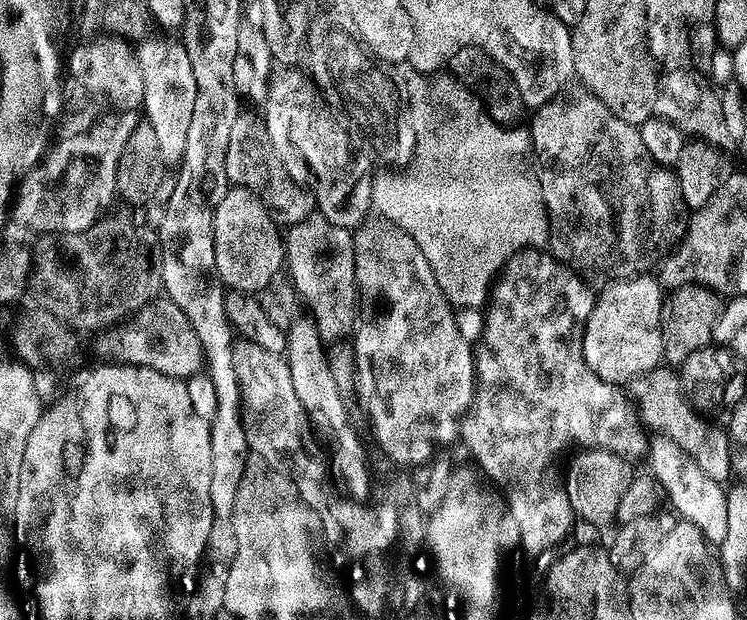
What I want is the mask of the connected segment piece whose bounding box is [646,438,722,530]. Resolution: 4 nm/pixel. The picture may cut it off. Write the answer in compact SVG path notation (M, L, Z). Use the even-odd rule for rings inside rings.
M659 438L647 449L648 464L655 482L668 495L672 508L681 521L688 521L697 530L707 530L721 523L722 488L717 481L711 480L703 470L681 450L676 443L667 438Z

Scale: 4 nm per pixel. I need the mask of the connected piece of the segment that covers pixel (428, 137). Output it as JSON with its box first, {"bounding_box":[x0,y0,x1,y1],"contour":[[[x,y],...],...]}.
{"bounding_box":[372,108,548,309],"contour":[[[416,108],[416,136],[420,136],[420,148],[414,148],[412,161],[403,170],[380,170],[380,173],[373,178],[372,204],[380,211],[377,213],[383,219],[406,230],[406,234],[410,234],[410,238],[414,238],[414,242],[418,242],[418,250],[422,250],[422,254],[426,254],[426,262],[430,262],[430,270],[434,270],[438,286],[449,304],[457,309],[483,309],[490,299],[492,285],[499,277],[504,265],[508,263],[508,259],[517,252],[543,249],[548,243],[548,211],[536,177],[529,129],[524,126],[499,124],[492,120],[487,108]]]}

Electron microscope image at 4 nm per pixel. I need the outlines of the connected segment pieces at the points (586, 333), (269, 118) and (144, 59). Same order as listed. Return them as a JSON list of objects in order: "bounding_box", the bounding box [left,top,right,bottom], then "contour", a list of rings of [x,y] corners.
[{"bounding_box":[582,276,662,385],"contour":[[[639,276],[617,279],[620,280],[617,284],[598,292],[582,329],[582,355],[586,366],[607,384],[627,385],[635,376],[657,367],[662,360],[662,288],[655,279]]]},{"bounding_box":[262,66,357,220],"contour":[[[296,66],[273,71],[262,108],[262,119],[272,143],[272,156],[280,159],[285,174],[296,183],[293,185],[308,193],[319,215],[336,220],[344,203],[356,192],[357,153],[340,121],[332,115],[315,84]]]},{"bounding_box":[136,39,197,166],"contour":[[[152,39],[141,41],[136,50],[144,85],[142,112],[146,114],[144,118],[147,124],[153,127],[164,164],[176,166],[184,158],[187,131],[190,130],[191,115],[194,114],[197,83],[189,55],[181,43],[166,44]]]}]

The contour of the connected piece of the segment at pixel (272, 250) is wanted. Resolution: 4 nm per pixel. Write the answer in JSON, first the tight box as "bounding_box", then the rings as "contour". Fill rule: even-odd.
{"bounding_box":[214,187,286,294],"contour":[[[229,187],[226,198],[218,202],[218,210],[214,214],[214,262],[216,274],[225,289],[233,292],[258,294],[275,276],[281,275],[286,264],[286,244],[282,239],[281,229],[272,221],[272,213],[250,190]]]}

